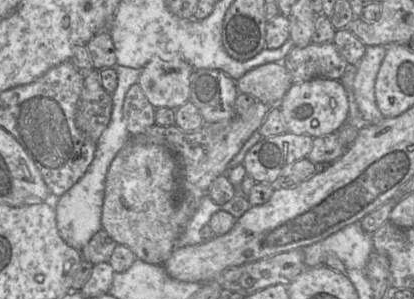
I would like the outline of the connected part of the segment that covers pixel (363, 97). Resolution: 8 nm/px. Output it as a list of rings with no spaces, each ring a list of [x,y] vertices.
[[[368,46],[364,57],[357,64],[353,92],[362,123],[365,124],[378,123],[384,118],[376,103],[375,83],[386,52],[385,46]]]

